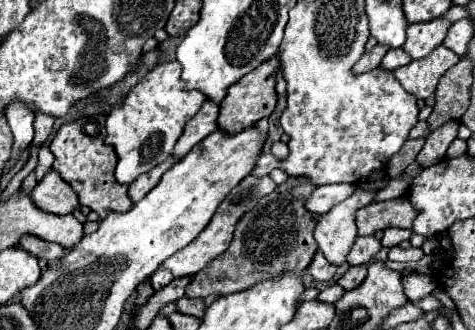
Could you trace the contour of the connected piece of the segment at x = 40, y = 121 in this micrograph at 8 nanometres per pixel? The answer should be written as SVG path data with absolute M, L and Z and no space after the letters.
M37 114L34 116L34 138L32 143L29 146L29 153L31 153L31 148L33 146L40 146L40 144L44 144L44 140L48 138L48 134L52 132L52 126L54 126L54 120L52 120L52 116L47 116L43 114Z

